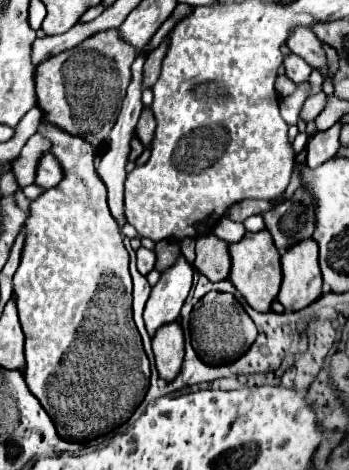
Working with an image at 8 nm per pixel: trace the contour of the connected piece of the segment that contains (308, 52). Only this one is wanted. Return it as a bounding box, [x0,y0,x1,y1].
[287,27,327,75]

